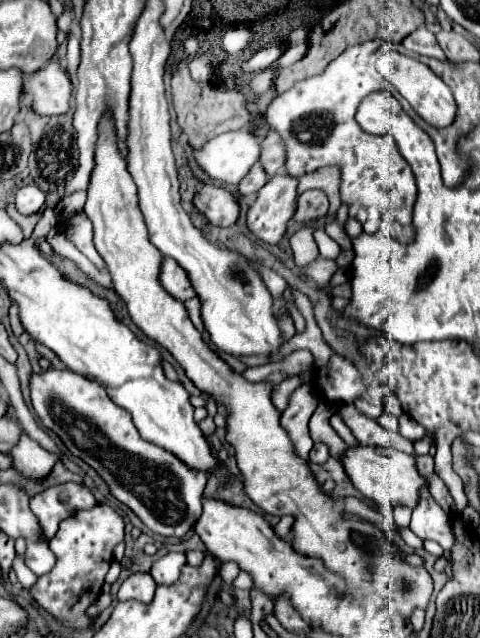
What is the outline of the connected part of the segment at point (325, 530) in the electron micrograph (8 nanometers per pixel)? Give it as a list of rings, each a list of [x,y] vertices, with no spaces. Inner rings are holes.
[[[105,113],[101,117],[97,131],[99,133],[97,133],[97,145],[95,145],[95,167],[91,171],[91,179],[89,179],[89,187],[87,187],[87,203],[83,207],[85,215],[93,223],[95,249],[105,259],[107,271],[111,273],[111,279],[115,285],[115,291],[125,301],[131,321],[149,339],[153,339],[155,343],[165,347],[175,357],[175,361],[185,369],[187,377],[201,391],[213,395],[215,401],[221,401],[227,405],[227,409],[229,409],[227,441],[235,447],[235,459],[237,459],[239,471],[243,475],[245,493],[253,499],[255,505],[259,505],[269,515],[279,515],[279,517],[293,515],[295,517],[293,547],[297,547],[297,551],[301,551],[303,555],[317,555],[319,559],[323,559],[325,567],[339,573],[347,581],[349,591],[363,591],[363,597],[357,597],[357,603],[361,603],[361,605],[389,605],[395,601],[395,605],[407,605],[407,615],[411,615],[417,607],[425,609],[429,603],[429,597],[433,593],[433,579],[431,579],[429,571],[425,567],[413,567],[413,565],[407,565],[401,561],[401,557],[399,557],[401,549],[391,545],[387,541],[385,533],[367,520],[367,514],[377,514],[375,509],[355,497],[333,499],[333,497],[327,497],[321,493],[321,487],[315,481],[313,473],[309,471],[307,461],[303,461],[295,455],[289,435],[279,425],[279,411],[271,403],[273,385],[265,383],[265,381],[249,383],[239,373],[233,373],[229,369],[229,365],[225,361],[221,361],[207,347],[207,343],[201,339],[201,333],[193,327],[193,323],[189,323],[189,315],[185,315],[185,305],[181,301],[173,299],[171,295],[165,295],[165,291],[161,291],[161,283],[157,283],[157,267],[161,267],[161,253],[147,239],[145,219],[141,215],[141,209],[137,203],[137,185],[133,183],[133,179],[125,167],[125,157],[121,155],[121,151],[117,147],[115,123],[109,113]],[[341,505],[345,505],[344,513],[358,516],[361,521],[369,523],[359,523],[357,519],[343,519]]]

